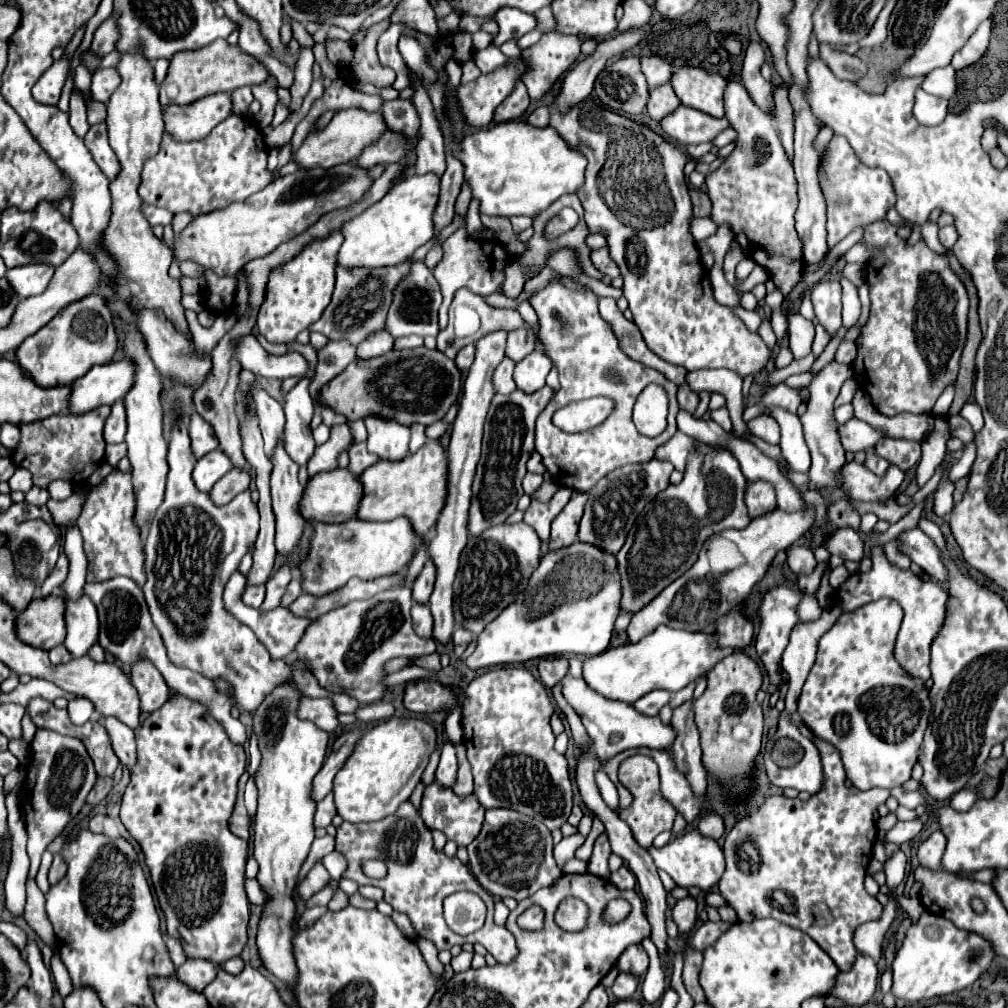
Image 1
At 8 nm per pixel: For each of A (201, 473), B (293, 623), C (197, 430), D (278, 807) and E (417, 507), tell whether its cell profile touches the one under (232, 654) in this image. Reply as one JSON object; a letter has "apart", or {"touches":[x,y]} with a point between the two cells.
{"A":{"touches":[193,481]},"B":{"touches":[246,624]},"C":{"touches":[190,444]},"D":{"touches":[270,695]},"E":"apart"}

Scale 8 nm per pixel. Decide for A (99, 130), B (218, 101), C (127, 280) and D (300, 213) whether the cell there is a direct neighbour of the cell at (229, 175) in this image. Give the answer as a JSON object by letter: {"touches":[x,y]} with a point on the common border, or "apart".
{"A":"apart","B":{"touches":[198,140]},"C":{"touches":[143,169]},"D":{"touches":[234,202]}}

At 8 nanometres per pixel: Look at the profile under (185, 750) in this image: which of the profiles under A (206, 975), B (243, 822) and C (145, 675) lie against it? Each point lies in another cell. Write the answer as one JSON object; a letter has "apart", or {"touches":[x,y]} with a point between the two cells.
{"A":{"touches":[203,960]},"B":{"touches":[231,815]},"C":{"touches":[159,708]}}

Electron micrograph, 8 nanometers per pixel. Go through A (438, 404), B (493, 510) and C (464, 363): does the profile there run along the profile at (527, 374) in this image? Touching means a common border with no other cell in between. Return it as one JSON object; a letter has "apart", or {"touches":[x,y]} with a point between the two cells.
{"A":"apart","B":{"touches":[530,392]},"C":"apart"}

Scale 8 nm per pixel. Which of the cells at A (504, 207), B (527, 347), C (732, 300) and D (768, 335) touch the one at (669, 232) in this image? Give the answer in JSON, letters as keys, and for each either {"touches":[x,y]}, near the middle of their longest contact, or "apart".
{"A":{"touches":[576,149]},"B":"apart","C":{"touches":[713,292]},"D":{"touches":[764,342]}}

